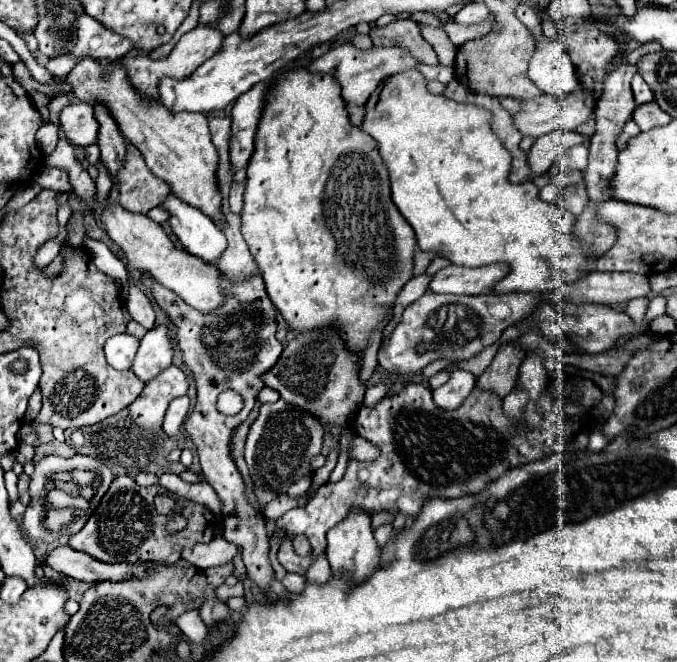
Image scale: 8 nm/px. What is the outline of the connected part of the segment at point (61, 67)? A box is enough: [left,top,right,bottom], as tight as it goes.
[47,58,75,76]

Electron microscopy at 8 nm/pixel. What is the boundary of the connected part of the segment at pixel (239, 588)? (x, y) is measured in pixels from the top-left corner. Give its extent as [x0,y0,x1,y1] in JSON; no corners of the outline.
[215,582,243,602]

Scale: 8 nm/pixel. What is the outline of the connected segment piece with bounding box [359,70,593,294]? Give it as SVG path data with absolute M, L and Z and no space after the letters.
M407 70L381 82L377 96L371 96L365 106L365 118L359 128L377 142L389 170L391 198L415 230L419 250L435 252L461 266L507 264L509 272L491 288L493 294L551 294L561 284L577 282L589 274L587 266L593 262L593 250L591 244L573 234L577 216L571 212L565 216L565 210L557 204L539 200L535 184L509 182L511 152L493 132L491 112L483 110L483 106L435 96L427 90L427 80L419 70Z

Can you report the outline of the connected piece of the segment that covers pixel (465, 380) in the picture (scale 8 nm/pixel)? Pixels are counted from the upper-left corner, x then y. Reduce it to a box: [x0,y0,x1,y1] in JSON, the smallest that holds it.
[433,370,475,410]

